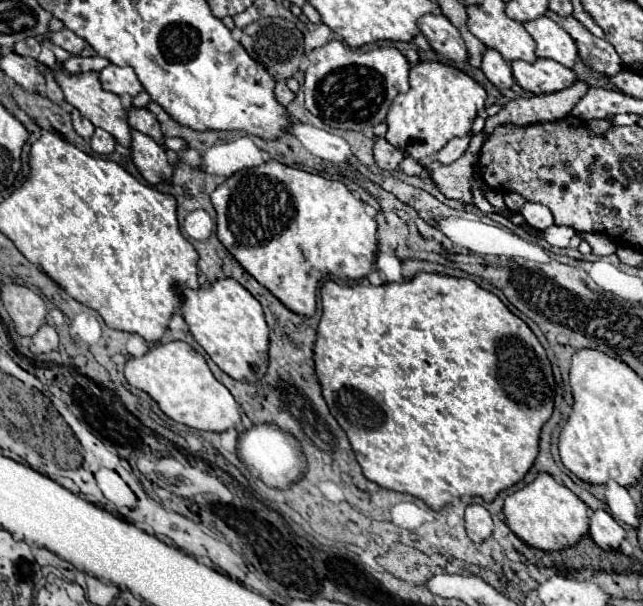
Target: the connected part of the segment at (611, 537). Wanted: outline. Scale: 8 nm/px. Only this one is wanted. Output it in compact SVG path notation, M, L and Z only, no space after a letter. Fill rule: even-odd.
M605 509L593 511L589 535L601 549L619 549L619 543L625 539L623 527Z

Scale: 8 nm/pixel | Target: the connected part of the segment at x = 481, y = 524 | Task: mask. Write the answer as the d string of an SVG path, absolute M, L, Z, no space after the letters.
M469 505L465 509L465 527L467 527L467 535L471 541L481 543L487 537L491 537L493 531L493 519L491 513L483 507L483 505Z

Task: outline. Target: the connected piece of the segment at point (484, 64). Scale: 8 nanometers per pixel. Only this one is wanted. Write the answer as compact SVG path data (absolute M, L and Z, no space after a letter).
M485 49L483 59L481 59L481 71L485 77L495 85L495 87L511 87L513 85L513 73L511 67L505 63L499 51L495 49Z

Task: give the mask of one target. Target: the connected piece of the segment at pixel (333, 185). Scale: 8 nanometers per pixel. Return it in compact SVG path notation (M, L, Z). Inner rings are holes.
M271 159L261 167L233 173L213 191L211 201L217 211L219 241L263 287L267 287L285 307L299 315L311 317L315 313L315 291L321 279L331 275L335 279L355 281L365 277L371 269L377 241L377 223L367 213L365 203L357 199L341 181L325 179L321 175L287 167Z

